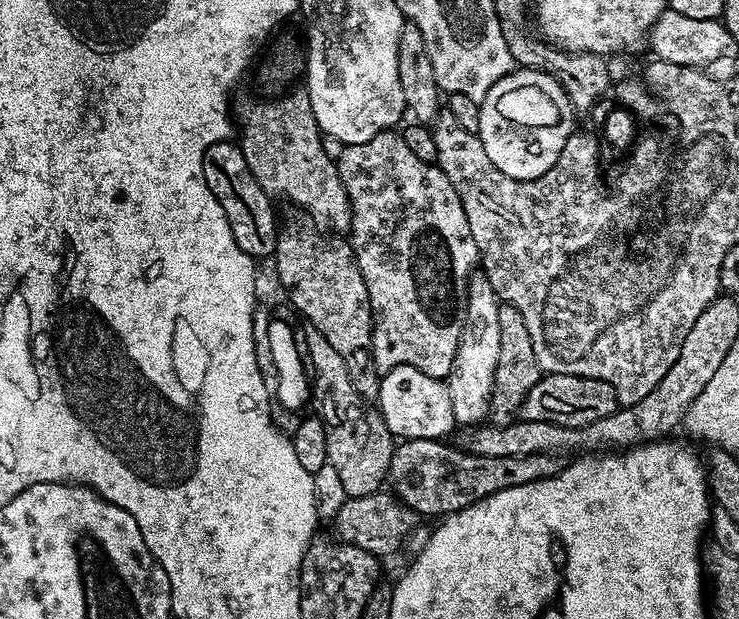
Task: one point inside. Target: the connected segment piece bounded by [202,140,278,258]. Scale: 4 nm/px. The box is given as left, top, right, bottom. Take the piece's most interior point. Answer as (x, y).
(248, 208)

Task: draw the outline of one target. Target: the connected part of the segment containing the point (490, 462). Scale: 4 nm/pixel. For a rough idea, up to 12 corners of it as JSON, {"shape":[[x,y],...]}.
{"shape":[[443,439],[400,440],[396,499],[443,518],[563,470],[563,455],[486,458]]}

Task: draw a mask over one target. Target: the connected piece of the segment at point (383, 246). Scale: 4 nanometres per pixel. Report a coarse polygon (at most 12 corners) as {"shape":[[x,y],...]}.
{"shape":[[396,130],[345,144],[380,373],[444,380],[480,264]]}

